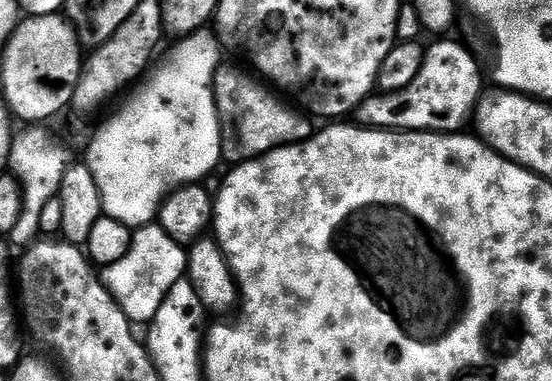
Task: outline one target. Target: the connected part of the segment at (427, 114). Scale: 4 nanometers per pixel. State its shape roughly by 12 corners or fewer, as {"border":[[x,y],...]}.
{"border":[[459,43],[426,48],[405,89],[372,93],[362,126],[459,133],[484,94]]}

